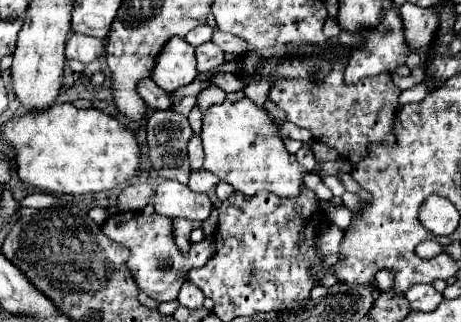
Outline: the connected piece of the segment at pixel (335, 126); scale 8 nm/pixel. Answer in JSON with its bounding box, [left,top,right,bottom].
[269,61,401,163]

